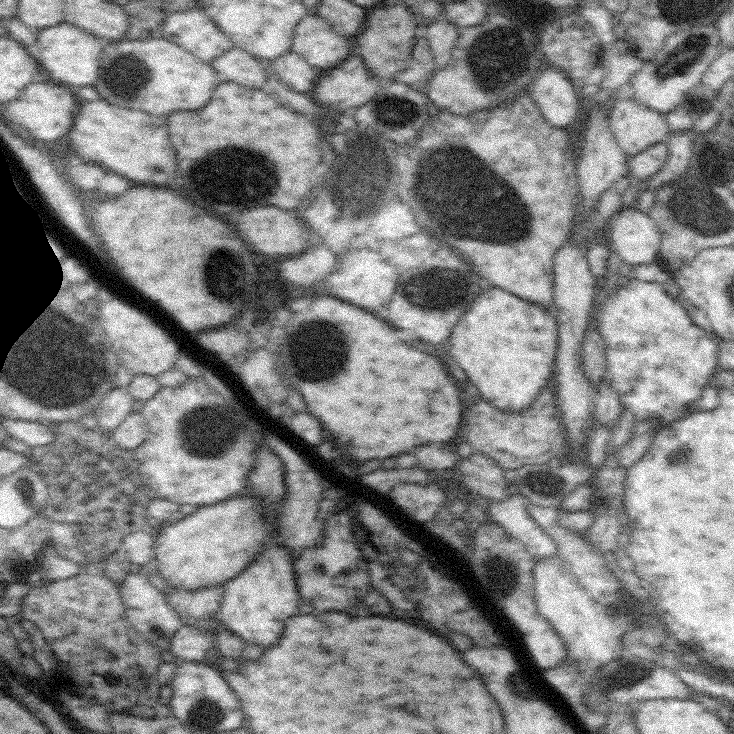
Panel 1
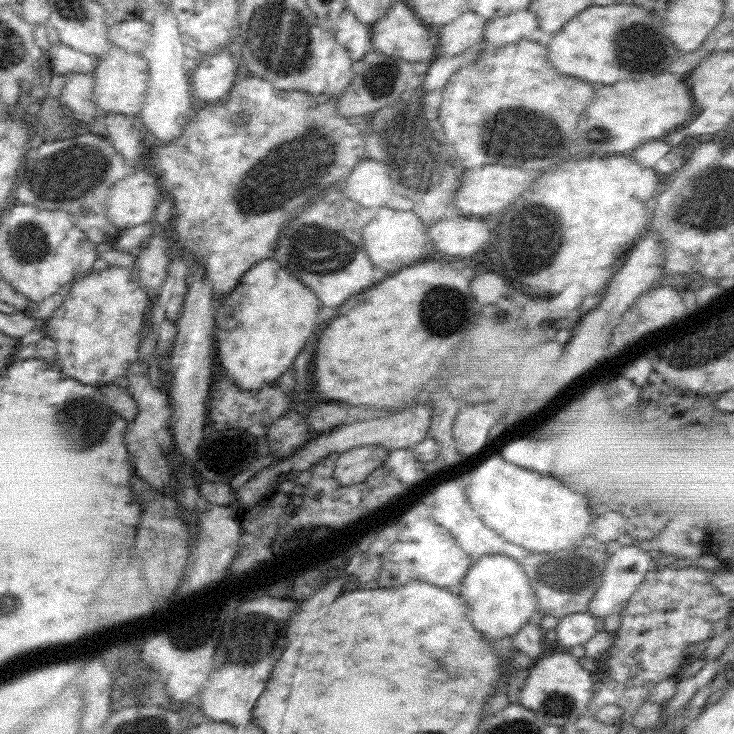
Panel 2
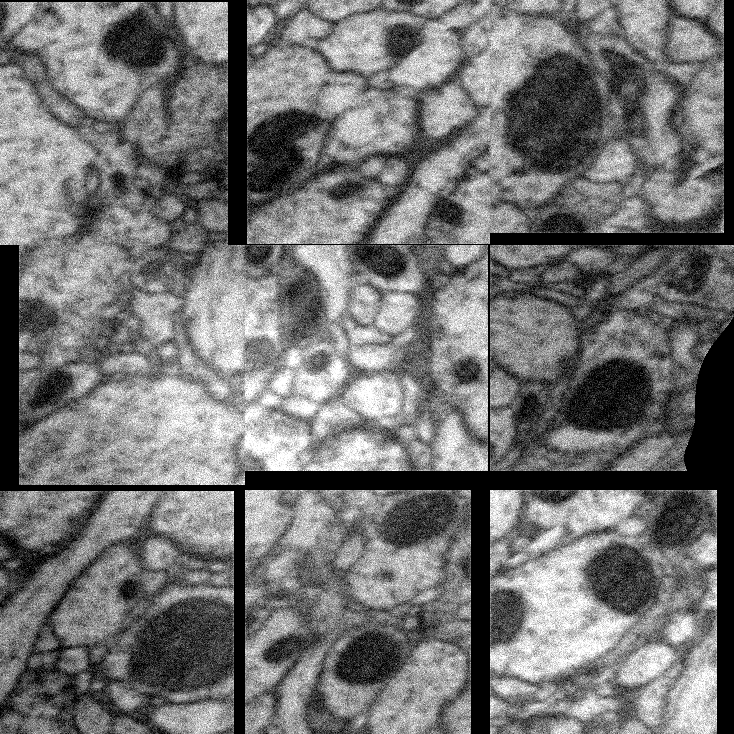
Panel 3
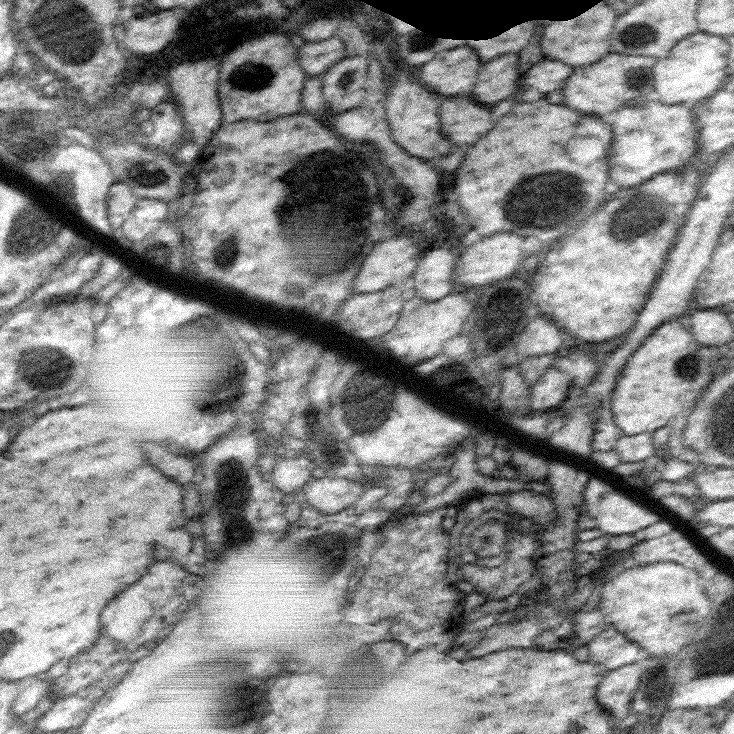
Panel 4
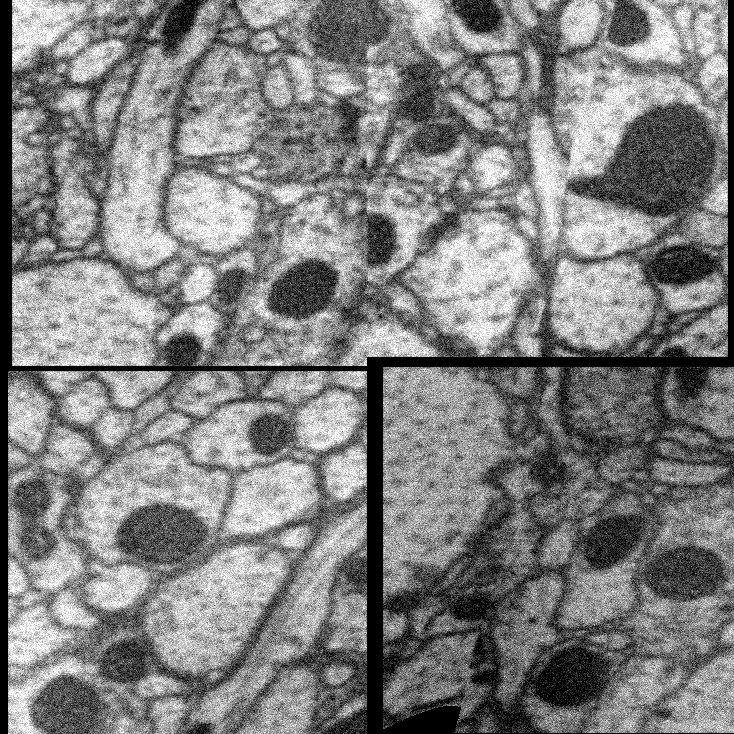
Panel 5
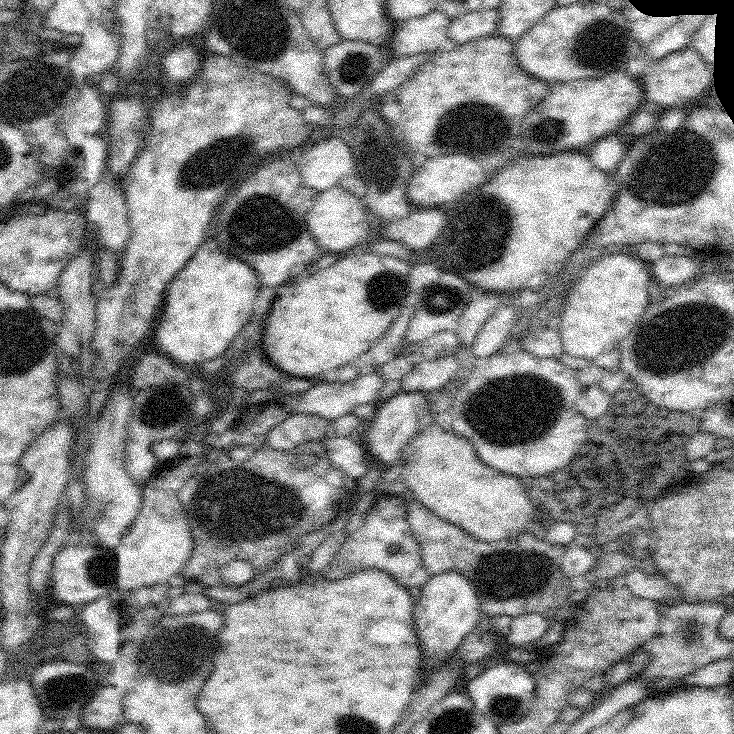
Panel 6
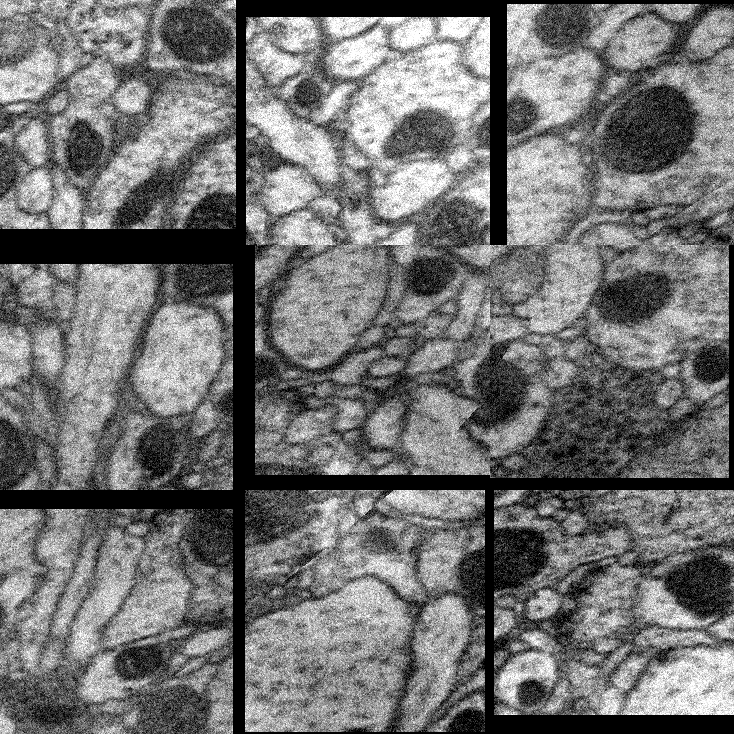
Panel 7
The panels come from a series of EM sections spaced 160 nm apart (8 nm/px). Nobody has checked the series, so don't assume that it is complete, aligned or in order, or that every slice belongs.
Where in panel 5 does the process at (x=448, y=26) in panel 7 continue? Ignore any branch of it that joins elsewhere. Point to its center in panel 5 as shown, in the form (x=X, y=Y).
(x=208, y=385)

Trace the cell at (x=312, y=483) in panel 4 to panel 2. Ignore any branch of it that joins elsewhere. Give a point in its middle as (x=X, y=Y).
(x=351, y=467)

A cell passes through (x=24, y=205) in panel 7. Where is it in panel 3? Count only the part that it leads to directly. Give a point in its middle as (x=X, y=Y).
(x=375, y=395)

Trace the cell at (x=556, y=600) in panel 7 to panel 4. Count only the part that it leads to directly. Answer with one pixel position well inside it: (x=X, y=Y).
(x=609, y=647)

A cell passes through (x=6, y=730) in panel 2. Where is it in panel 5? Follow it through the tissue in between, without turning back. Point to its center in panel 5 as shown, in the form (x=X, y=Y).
(x=448, y=665)

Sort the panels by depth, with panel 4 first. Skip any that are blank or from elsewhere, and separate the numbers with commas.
4, 3, 5, 1, 2, 6, 7

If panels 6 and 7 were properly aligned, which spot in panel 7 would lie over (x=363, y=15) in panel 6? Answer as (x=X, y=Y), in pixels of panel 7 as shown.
(x=307, y=35)

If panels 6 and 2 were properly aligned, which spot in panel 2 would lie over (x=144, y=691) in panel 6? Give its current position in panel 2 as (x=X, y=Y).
(x=216, y=687)

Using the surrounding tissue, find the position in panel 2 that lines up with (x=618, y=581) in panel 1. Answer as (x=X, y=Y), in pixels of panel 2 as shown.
(x=152, y=553)

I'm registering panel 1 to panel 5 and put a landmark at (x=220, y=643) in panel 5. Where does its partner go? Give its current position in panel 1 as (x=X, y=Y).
(x=159, y=288)

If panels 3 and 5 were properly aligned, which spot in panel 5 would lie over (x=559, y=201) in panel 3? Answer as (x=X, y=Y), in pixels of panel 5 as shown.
(x=681, y=237)

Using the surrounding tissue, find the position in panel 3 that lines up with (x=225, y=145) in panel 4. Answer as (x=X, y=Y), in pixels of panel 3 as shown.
(x=480, y=260)

